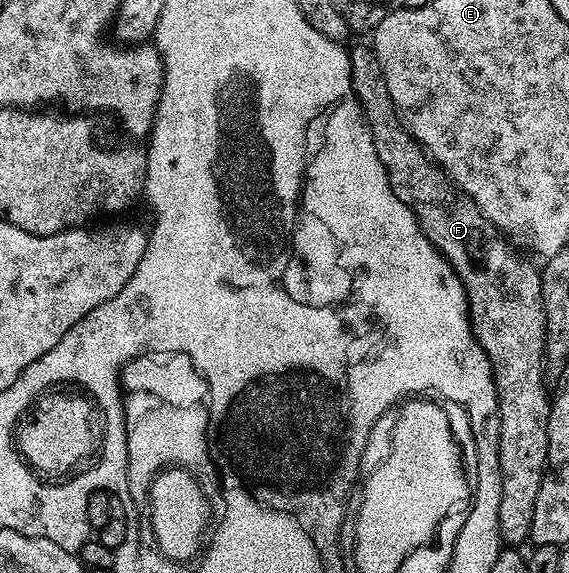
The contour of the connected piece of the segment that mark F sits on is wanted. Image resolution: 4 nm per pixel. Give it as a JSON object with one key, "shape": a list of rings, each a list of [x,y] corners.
{"shape":[[[371,44],[351,46],[348,49],[350,59],[350,75],[352,90],[360,111],[364,114],[364,125],[368,128],[370,139],[374,143],[374,151],[378,151],[378,159],[382,159],[382,167],[386,167],[386,175],[394,195],[412,209],[418,219],[426,239],[450,264],[464,288],[464,298],[468,301],[468,320],[472,323],[472,334],[486,351],[492,368],[492,378],[496,388],[498,403],[498,463],[502,475],[502,501],[498,503],[499,538],[505,546],[520,547],[528,541],[530,523],[534,519],[534,503],[538,499],[540,484],[548,464],[548,410],[550,393],[544,390],[544,369],[546,358],[546,311],[542,303],[541,270],[536,269],[524,257],[518,257],[507,245],[505,238],[488,220],[482,216],[478,206],[465,197],[444,174],[444,170],[424,152],[404,127],[396,109],[392,106],[390,91],[386,87],[386,79],[382,75],[382,67],[376,58],[376,50]]]}

